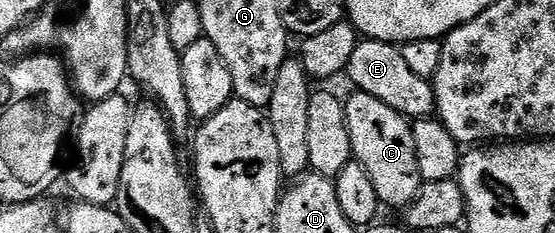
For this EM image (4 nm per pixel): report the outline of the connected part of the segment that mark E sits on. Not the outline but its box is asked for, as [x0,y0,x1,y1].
[346,41,436,120]

